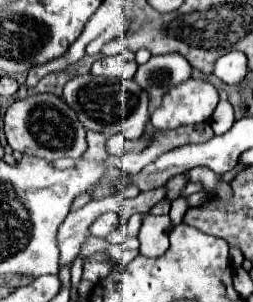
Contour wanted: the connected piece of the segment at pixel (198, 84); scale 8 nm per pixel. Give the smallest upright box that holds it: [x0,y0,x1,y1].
[151,79,219,129]

